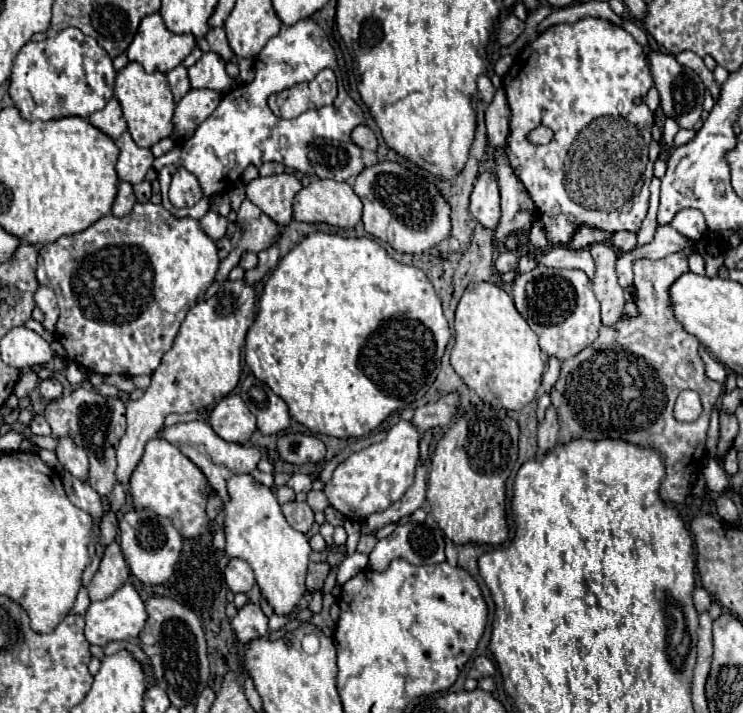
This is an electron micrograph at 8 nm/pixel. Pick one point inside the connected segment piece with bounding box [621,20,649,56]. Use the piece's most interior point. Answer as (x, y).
(637, 32)

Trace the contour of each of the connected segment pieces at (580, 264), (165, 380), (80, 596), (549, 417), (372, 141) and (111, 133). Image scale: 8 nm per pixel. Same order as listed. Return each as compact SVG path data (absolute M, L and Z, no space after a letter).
M555 246L553 250L539 252L537 258L545 266L553 266L553 268L581 268L589 278L593 278L593 274L595 274L593 256L589 254L587 248L573 250L573 248L567 248L567 246Z
M225 280L213 298L195 304L187 312L171 350L163 354L159 368L151 376L151 386L139 400L127 402L127 432L117 446L117 482L129 484L129 478L141 460L145 442L155 438L167 414L201 410L221 400L237 386L241 376L241 348L253 320L255 290L243 280Z
M81 586L75 600L75 606L73 606L73 612L75 612L75 614L85 614L85 610L87 610L89 604L91 604L91 600L89 600L89 596L87 596L87 590Z
M553 404L547 408L543 422L539 424L539 434L537 434L537 442L539 442L539 450L547 452L549 448L555 446L557 442L557 432L559 432L559 420L557 420L557 410L553 408Z
M357 126L357 128L353 128L353 132L351 132L351 140L359 146L359 148L365 148L365 150L377 150L377 138L375 138L375 134L373 134L373 130L369 128L369 126Z
M111 98L103 110L91 114L89 122L95 128L99 128L101 132L105 132L113 140L117 140L127 130L127 122L125 122L121 106L119 106L119 102L115 98Z

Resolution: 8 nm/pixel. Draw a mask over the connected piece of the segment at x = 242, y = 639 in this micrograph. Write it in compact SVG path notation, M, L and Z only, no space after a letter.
M247 602L237 612L237 616L231 620L231 626L233 626L233 632L235 632L239 644L247 644L255 638L269 634L267 616L261 612L259 604L255 604L255 602Z

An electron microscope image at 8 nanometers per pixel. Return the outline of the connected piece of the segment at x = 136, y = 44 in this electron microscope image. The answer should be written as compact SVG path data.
M149 14L141 20L139 30L127 48L127 56L129 60L139 62L145 72L167 74L191 54L193 44L195 38L191 34L173 34L165 28L159 14Z

